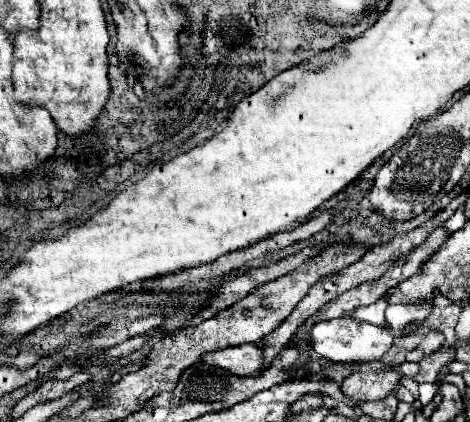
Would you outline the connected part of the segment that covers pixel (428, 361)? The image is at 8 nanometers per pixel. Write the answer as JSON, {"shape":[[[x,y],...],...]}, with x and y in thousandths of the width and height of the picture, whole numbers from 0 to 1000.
{"shape":[[[945,815],[940,834],[928,834],[923,844],[911,844],[911,848],[902,848],[894,858],[894,882],[881,891],[881,900],[889,910],[898,910],[898,905],[923,905],[928,891],[932,891],[932,882],[936,882],[936,872],[949,863],[945,853],[962,853],[962,844],[953,844],[953,834],[949,834],[953,820],[957,815]]]}

